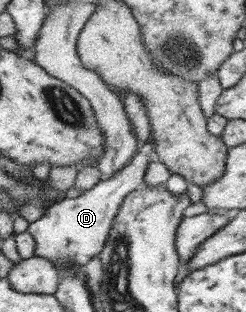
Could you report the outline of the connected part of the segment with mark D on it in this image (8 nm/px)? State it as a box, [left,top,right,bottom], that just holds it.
[25,134,156,272]

